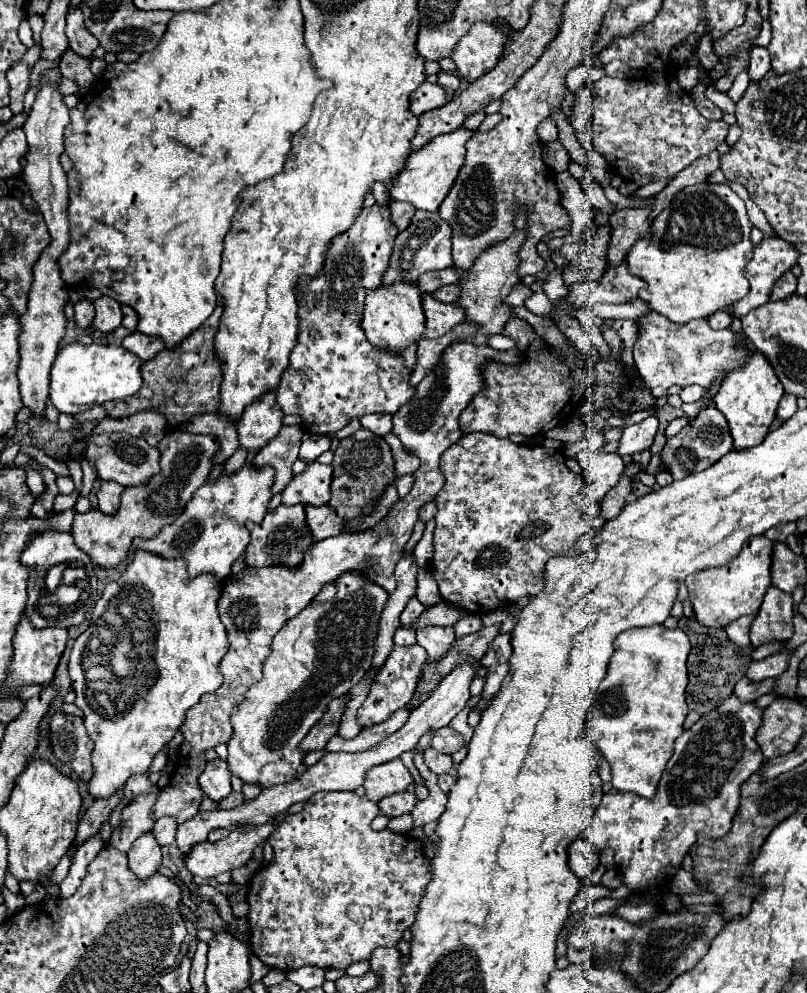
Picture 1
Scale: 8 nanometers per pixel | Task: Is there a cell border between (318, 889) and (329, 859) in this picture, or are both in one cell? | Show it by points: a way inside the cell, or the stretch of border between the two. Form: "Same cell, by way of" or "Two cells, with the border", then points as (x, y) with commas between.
Same cell, by way of (325, 886), (336, 865)

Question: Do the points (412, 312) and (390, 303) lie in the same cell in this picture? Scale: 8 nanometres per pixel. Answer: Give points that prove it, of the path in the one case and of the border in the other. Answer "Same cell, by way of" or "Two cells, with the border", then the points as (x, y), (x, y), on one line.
Same cell, by way of (401, 312)

